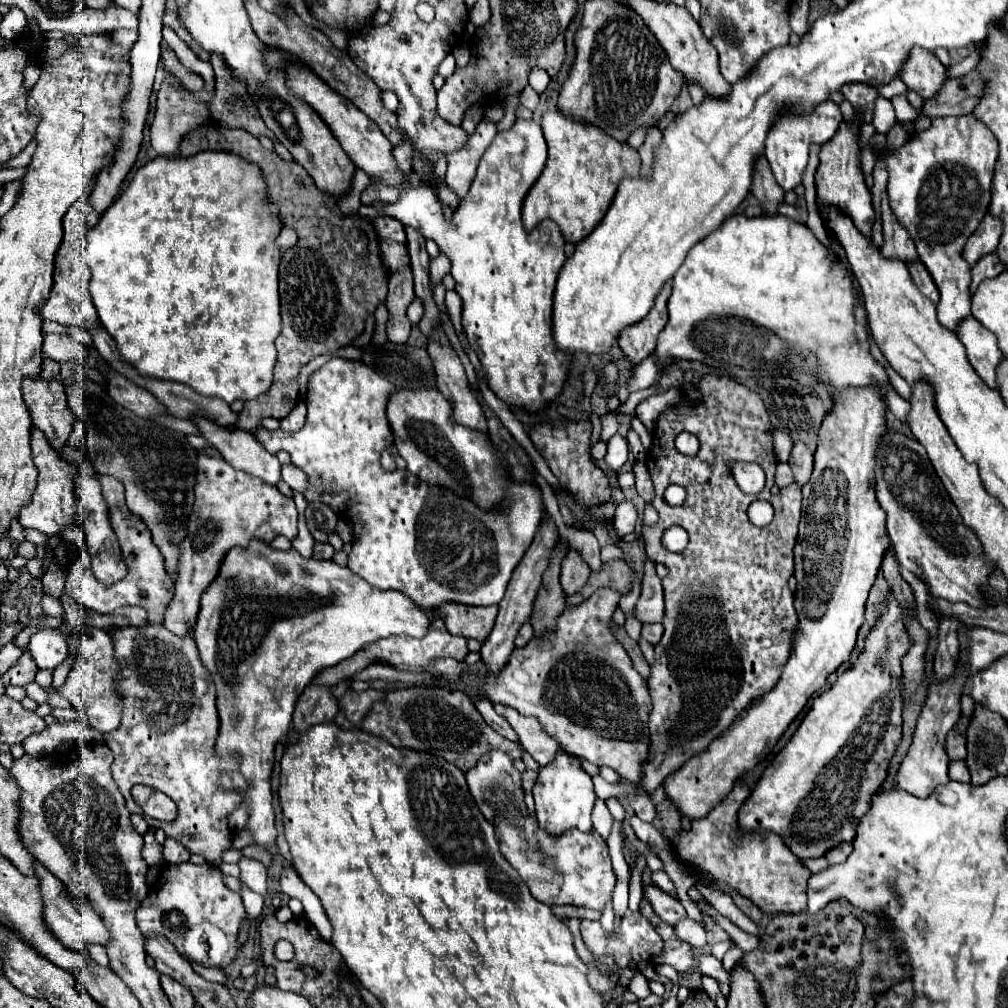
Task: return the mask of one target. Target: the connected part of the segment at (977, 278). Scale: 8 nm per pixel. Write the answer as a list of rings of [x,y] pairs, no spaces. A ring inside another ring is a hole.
[[[990,253],[986,257],[982,257],[974,267],[972,267],[972,285],[970,285],[970,295],[976,293],[978,285],[986,279],[994,279],[1004,271],[1004,265],[1000,265],[1000,261],[996,261],[996,253]]]

